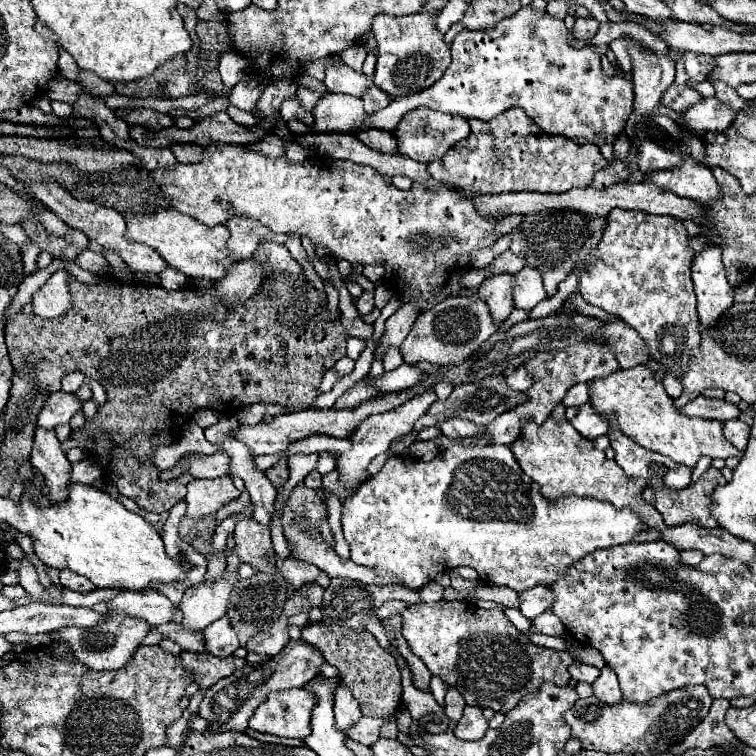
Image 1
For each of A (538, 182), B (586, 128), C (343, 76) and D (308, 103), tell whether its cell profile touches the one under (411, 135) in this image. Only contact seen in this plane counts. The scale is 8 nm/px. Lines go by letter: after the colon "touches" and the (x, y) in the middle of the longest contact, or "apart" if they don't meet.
A: touches (454, 144)
B: touches (430, 109)
C: apart
D: apart

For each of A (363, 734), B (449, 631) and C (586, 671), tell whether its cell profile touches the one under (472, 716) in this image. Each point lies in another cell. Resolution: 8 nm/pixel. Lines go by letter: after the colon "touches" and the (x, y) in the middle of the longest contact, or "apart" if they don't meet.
A: apart
B: touches (475, 704)
C: apart

